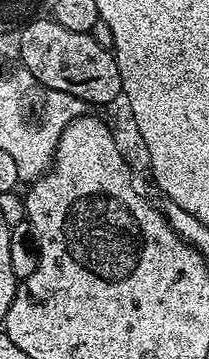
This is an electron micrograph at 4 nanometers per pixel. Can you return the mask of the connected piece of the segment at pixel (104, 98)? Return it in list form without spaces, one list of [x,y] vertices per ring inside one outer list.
[[[51,18],[45,20],[30,19],[20,29],[21,60],[24,68],[37,79],[42,89],[63,90],[84,100],[86,105],[109,104],[121,96],[119,66],[110,49],[99,46],[88,32],[67,30]]]

